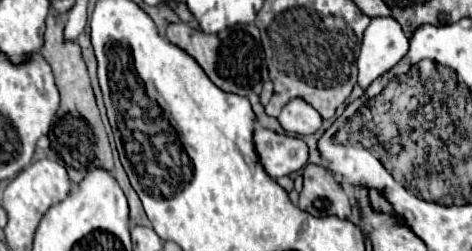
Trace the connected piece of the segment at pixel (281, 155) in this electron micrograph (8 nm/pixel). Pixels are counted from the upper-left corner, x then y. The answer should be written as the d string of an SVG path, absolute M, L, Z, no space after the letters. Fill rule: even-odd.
M257 128L253 140L259 160L271 178L289 176L291 172L301 170L309 160L307 144L297 136L281 136L277 132Z

